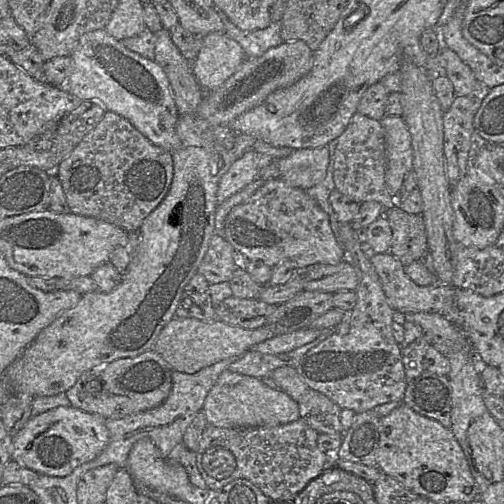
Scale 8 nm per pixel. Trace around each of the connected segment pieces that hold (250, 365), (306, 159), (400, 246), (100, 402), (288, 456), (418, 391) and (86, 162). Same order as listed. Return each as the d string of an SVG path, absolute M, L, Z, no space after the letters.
M336 327L320 330L321 335L312 342L295 350L280 354L264 354L249 349L229 366L232 372L256 378L271 377L272 372L282 366L297 367L304 356L329 335L336 333Z
M327 146L293 150L289 156L278 159L277 164L279 178L288 186L308 191L324 180L330 164L330 153Z
M398 205L385 211L392 230L389 253L407 267L427 252L427 236L422 214L409 214Z
M149 350L84 372L65 394L73 408L105 419L120 419L160 405L171 391L172 372L171 366L160 354Z
M302 419L277 426L208 425L200 440L196 465L211 491L219 491L236 479L247 479L269 499L294 502L296 496L329 467L331 455L319 448L318 435Z
M423 371L408 382L402 403L420 415L451 428L452 388L447 376Z
M106 111L98 125L86 134L53 173L61 182L70 213L104 220L127 232L137 233L143 220L169 191L174 174L173 153L153 144L124 117Z

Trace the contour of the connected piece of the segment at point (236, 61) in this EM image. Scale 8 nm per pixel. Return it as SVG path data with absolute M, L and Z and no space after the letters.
M212 32L203 37L200 50L192 62L192 70L200 86L209 91L222 85L246 58L238 42L229 38L224 32Z

